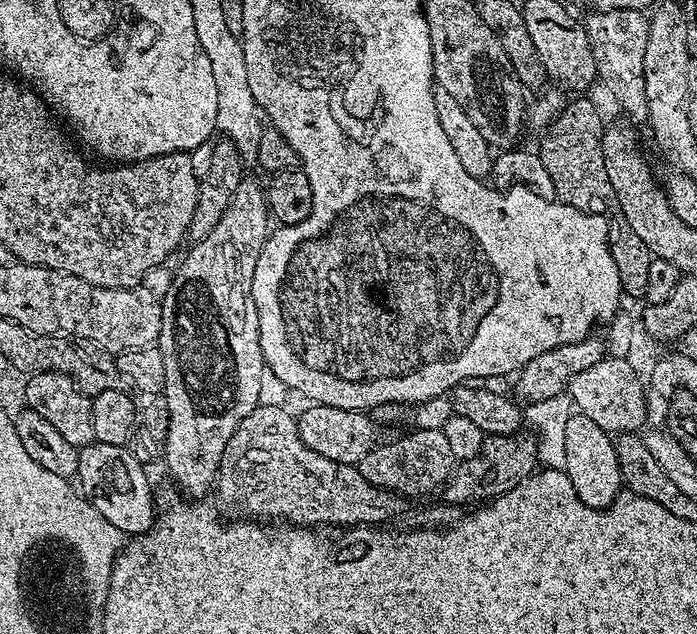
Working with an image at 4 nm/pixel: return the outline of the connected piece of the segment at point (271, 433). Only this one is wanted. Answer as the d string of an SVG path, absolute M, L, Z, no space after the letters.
M261 402L254 411L246 414L246 418L238 422L238 430L230 434L230 442L226 442L226 450L222 450L219 488L221 498L230 507L237 508L241 517L283 522L289 526L335 524L343 529L353 526L384 526L387 520L402 515L406 504L405 497L398 493L374 486L374 482L366 482L357 465L330 462L330 458L322 458L322 454L310 450L310 446L306 446L298 434L296 416L268 402Z

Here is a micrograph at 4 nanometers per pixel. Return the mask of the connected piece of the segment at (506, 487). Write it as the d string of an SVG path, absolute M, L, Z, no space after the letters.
M521 430L515 436L487 437L479 454L469 460L461 460L453 467L442 489L443 503L476 506L506 494L515 484L533 475L538 468L538 446L535 435L527 436L526 432Z

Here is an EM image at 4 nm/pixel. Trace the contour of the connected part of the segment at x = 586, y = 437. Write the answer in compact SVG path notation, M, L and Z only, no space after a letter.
M574 412L566 422L566 466L563 471L570 478L574 492L586 506L603 510L616 500L622 491L623 481L613 437L595 424L591 418Z

